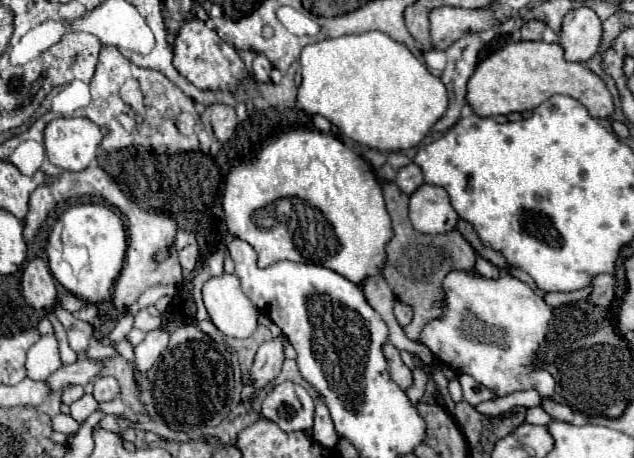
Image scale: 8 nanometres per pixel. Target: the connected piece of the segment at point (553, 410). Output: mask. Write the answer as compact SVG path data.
M542 398L542 408L544 408L554 420L572 422L572 418L574 418L574 412L572 412L570 406L566 406L566 404L558 404L558 402L550 400L550 398Z

